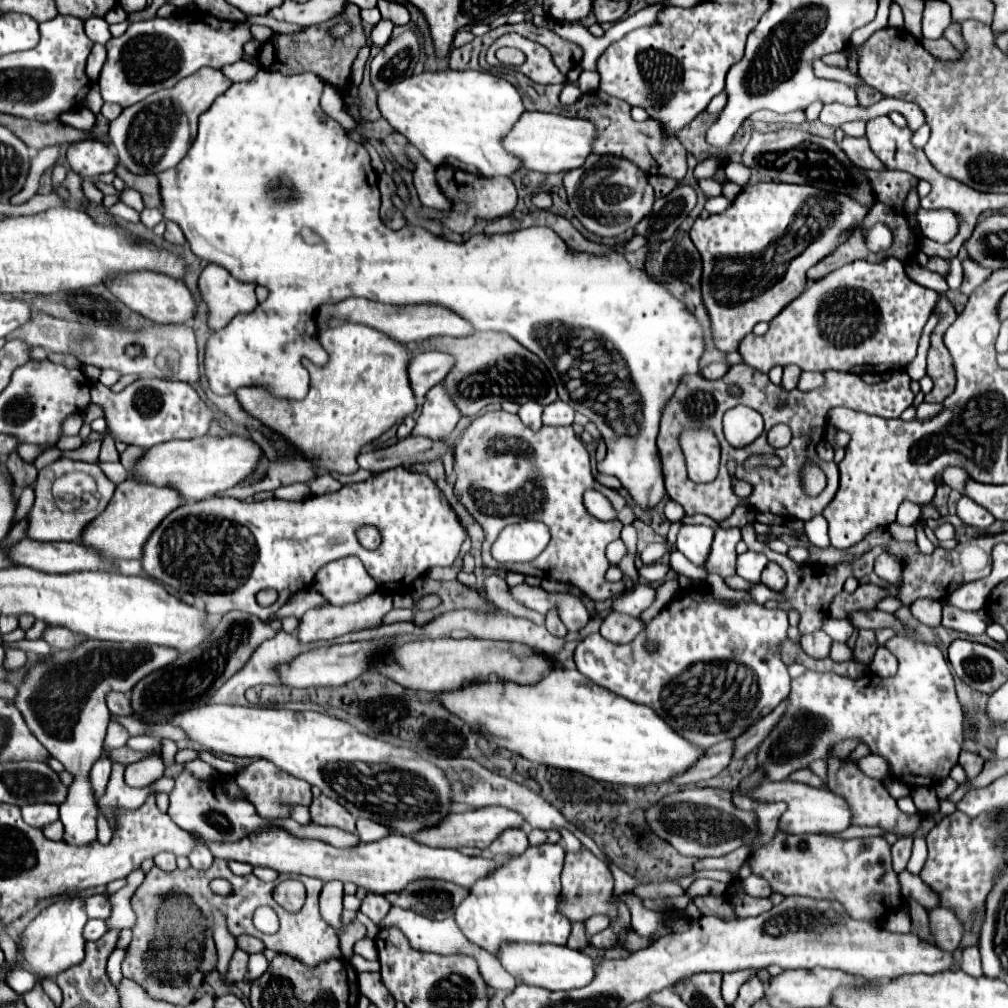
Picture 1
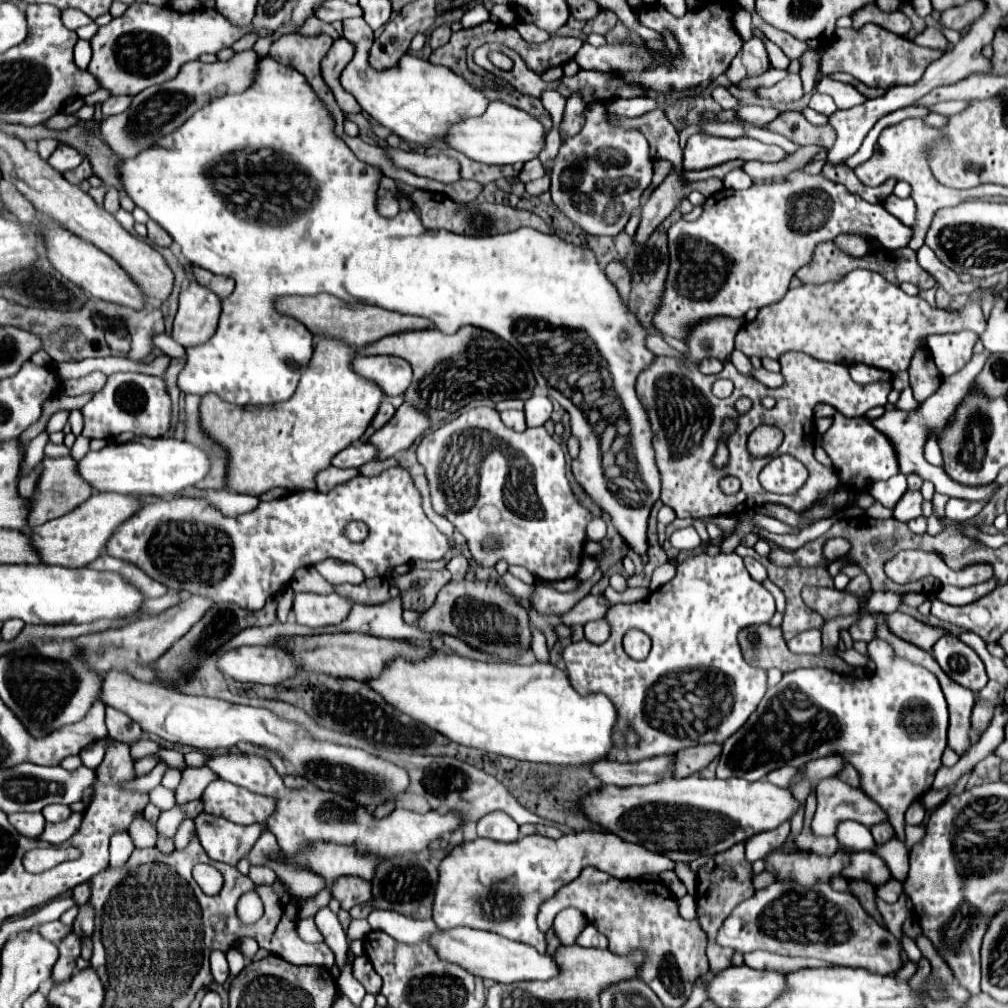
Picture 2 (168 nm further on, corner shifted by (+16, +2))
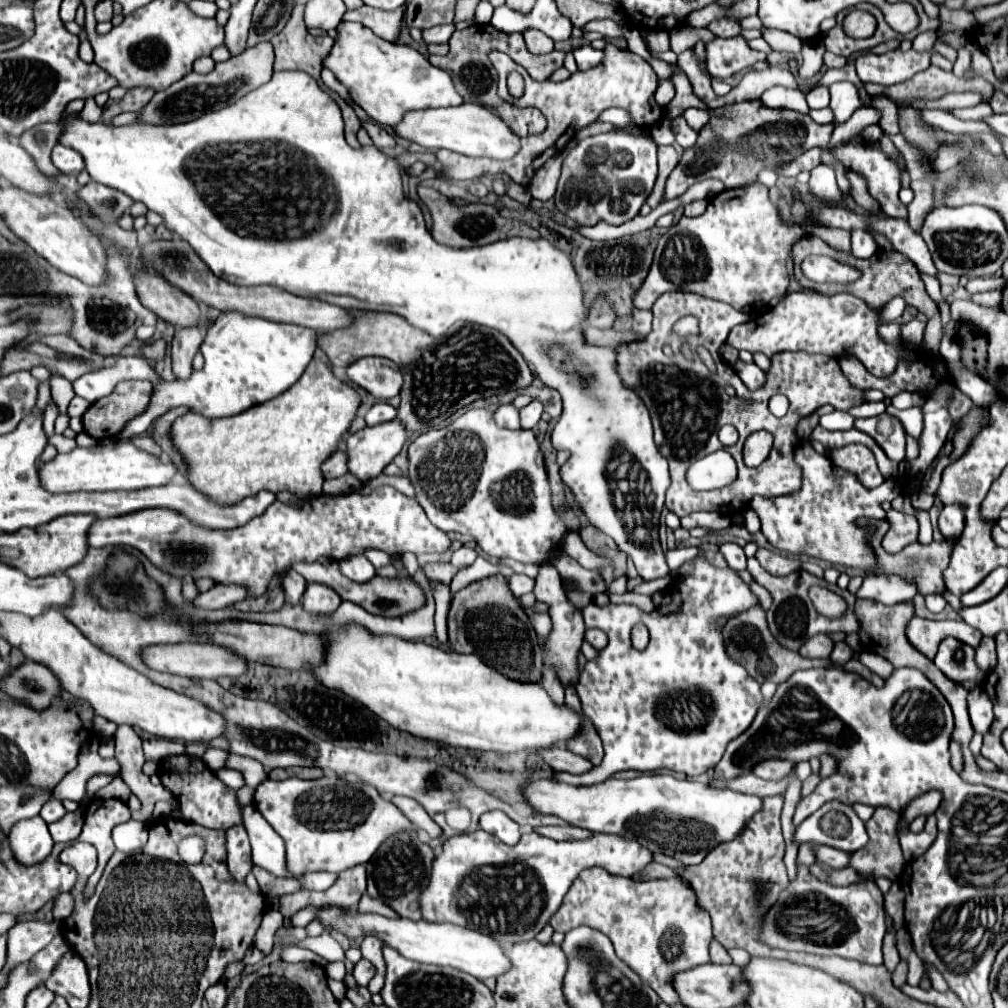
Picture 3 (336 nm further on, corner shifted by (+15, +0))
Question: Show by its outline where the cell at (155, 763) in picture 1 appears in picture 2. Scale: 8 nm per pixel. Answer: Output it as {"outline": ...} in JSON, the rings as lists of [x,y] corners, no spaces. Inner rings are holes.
{"outline":[[[140,739],[138,743],[134,743],[134,745],[130,747],[130,755],[132,755],[132,759],[134,759],[134,761],[138,761],[138,759],[142,759],[142,757],[146,757],[146,755],[156,753],[158,749],[160,749],[160,745],[158,745],[158,743],[148,741],[148,739]]]}

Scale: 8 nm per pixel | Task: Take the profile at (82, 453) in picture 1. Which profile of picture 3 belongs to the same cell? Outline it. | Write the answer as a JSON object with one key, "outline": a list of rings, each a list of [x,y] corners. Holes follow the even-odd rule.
{"outline":[[[123,381],[115,391],[95,401],[83,415],[83,429],[95,439],[117,435],[125,423],[145,411],[151,399],[149,381]]]}

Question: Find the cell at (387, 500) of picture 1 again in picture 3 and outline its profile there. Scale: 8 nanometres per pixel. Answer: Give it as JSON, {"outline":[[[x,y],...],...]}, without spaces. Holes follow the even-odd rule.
{"outline":[[[383,485],[367,497],[359,493],[339,495],[335,499],[315,497],[311,501],[303,501],[299,507],[275,501],[261,517],[227,531],[203,529],[177,511],[141,509],[137,513],[127,513],[125,517],[93,521],[93,529],[89,529],[89,545],[135,547],[149,557],[153,565],[175,577],[183,577],[183,563],[187,561],[191,577],[211,577],[215,583],[245,585],[251,597],[259,597],[267,591],[271,577],[287,571],[295,561],[315,561],[319,557],[341,561],[345,557],[359,555],[365,549],[381,549],[389,555],[401,555],[407,551],[415,555],[439,553],[445,551],[451,541],[427,519],[415,499]]]}

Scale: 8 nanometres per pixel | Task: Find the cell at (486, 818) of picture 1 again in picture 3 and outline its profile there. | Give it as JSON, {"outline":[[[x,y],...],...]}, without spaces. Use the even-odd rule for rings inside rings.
{"outline":[[[341,777],[265,779],[255,789],[253,801],[257,811],[285,841],[287,869],[293,877],[313,871],[341,873],[359,863],[367,863],[387,837],[413,827],[411,821],[391,801],[385,801],[375,787],[349,783]]]}

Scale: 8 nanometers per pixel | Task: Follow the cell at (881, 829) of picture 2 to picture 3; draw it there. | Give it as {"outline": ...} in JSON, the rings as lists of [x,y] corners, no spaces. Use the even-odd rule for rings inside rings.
{"outline":[[[875,807],[873,817],[865,823],[867,833],[869,833],[869,843],[867,847],[851,853],[849,865],[862,875],[873,875],[875,878],[887,877],[892,882],[900,881],[906,862],[899,847],[899,837],[897,837],[899,817],[901,813],[897,813],[891,807]]]}

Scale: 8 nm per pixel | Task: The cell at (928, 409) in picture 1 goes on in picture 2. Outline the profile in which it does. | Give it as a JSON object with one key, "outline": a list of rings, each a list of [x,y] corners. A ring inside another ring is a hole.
{"outline":[[[982,351],[982,353],[974,355],[972,361],[962,371],[958,371],[956,375],[944,379],[942,385],[940,385],[940,389],[932,397],[928,397],[924,403],[920,403],[920,407],[916,411],[894,409],[894,411],[886,411],[880,419],[874,419],[874,427],[878,427],[896,445],[896,451],[898,451],[898,457],[900,457],[900,471],[904,475],[914,473],[914,475],[922,477],[924,481],[932,481],[936,493],[942,493],[942,495],[948,495],[948,497],[960,497],[960,499],[966,499],[966,501],[990,501],[994,497],[996,483],[990,483],[990,485],[984,485],[984,487],[960,485],[954,479],[950,479],[948,473],[942,467],[934,467],[934,465],[930,465],[924,459],[924,443],[928,441],[930,431],[936,431],[938,427],[944,427],[944,423],[948,423],[948,419],[954,413],[956,405],[960,403],[960,399],[964,399],[964,395],[968,391],[968,385],[982,371],[982,367],[984,367],[984,363],[988,361],[990,355],[992,355],[990,351]]]}

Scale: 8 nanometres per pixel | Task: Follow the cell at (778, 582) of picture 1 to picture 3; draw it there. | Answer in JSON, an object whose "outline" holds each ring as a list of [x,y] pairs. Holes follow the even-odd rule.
{"outline":[[[723,543],[723,545],[719,545],[719,551],[731,569],[743,571],[747,567],[747,557],[737,543]]]}

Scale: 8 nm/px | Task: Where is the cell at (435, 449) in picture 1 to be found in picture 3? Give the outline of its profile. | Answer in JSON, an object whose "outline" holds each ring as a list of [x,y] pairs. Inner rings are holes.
{"outline":[[[337,449],[331,457],[325,459],[325,463],[321,465],[321,473],[323,479],[333,479],[333,477],[341,477],[347,473],[347,459],[345,459],[345,451]]]}

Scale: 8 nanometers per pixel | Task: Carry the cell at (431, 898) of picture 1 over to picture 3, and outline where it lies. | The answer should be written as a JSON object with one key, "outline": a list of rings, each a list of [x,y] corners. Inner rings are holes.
{"outline":[[[397,833],[397,837],[389,837],[381,849],[369,859],[367,863],[367,893],[375,899],[385,901],[389,907],[393,907],[401,917],[409,919],[421,919],[419,911],[419,895],[427,887],[431,877],[431,863],[433,863],[433,849],[423,843],[413,833]]]}

